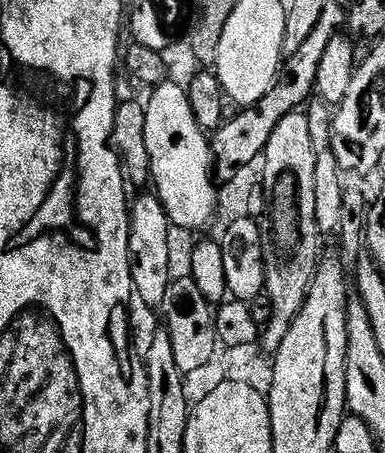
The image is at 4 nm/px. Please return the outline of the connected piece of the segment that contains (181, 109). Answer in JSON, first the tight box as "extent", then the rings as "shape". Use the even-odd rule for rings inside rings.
{"extent":[144,81,219,231],"shape":[[[163,81],[151,92],[154,94],[150,102],[145,102],[144,143],[147,144],[152,185],[166,209],[169,224],[198,231],[215,220],[219,205],[219,190],[212,176],[212,148],[206,142],[207,134],[194,118],[187,90],[173,85],[172,81]]]}

